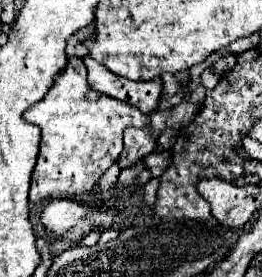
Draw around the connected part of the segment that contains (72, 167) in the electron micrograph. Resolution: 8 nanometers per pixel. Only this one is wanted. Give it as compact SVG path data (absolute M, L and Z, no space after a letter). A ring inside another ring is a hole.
M79 57L69 59L49 93L25 111L25 119L39 125L43 133L29 191L31 203L65 199L73 193L91 191L99 177L119 159L119 153L123 151L123 131L127 127L151 127L149 115L133 105L95 93L87 83L87 69Z

